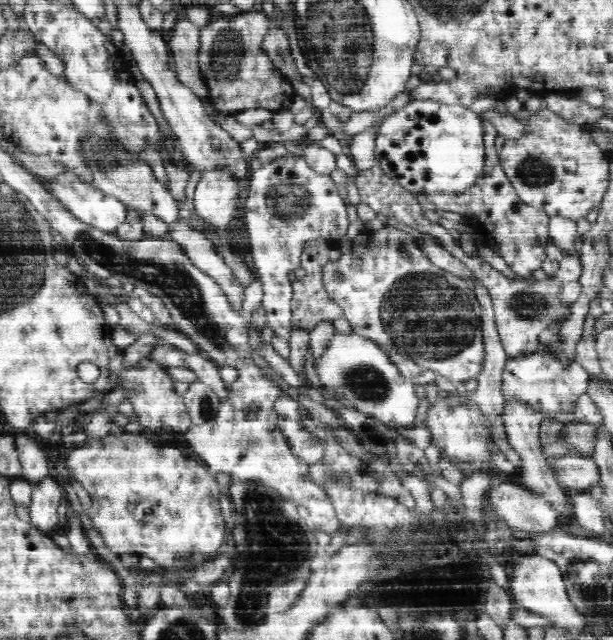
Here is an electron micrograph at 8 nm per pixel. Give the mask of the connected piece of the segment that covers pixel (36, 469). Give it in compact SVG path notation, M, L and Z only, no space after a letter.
M20 432L16 439L16 450L21 462L21 478L35 485L48 475L45 452L33 438Z

